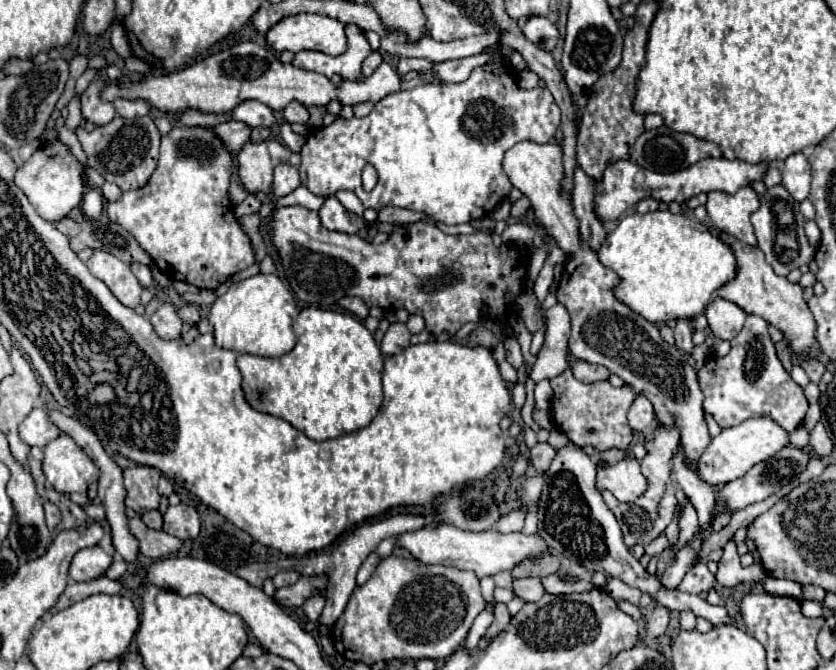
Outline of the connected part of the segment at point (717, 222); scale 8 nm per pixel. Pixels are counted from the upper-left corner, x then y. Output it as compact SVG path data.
M751 187L739 189L735 195L713 191L709 193L705 207L713 227L737 237L747 245L753 247L757 245L757 239L753 235L751 215L761 207L761 201Z

